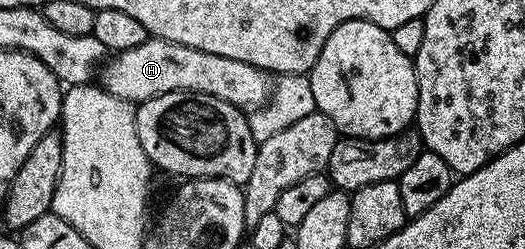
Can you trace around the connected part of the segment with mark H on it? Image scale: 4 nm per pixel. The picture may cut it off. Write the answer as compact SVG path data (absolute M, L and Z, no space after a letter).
M155 38L142 42L142 46L134 46L125 52L115 53L99 69L98 80L110 94L129 102L143 102L171 92L197 92L198 94L210 94L214 98L222 98L222 102L230 102L230 106L241 110L255 110L269 103L274 87L269 73L250 66L246 62L238 62L238 58L222 58L222 54L206 54L206 50L194 50L178 42Z

